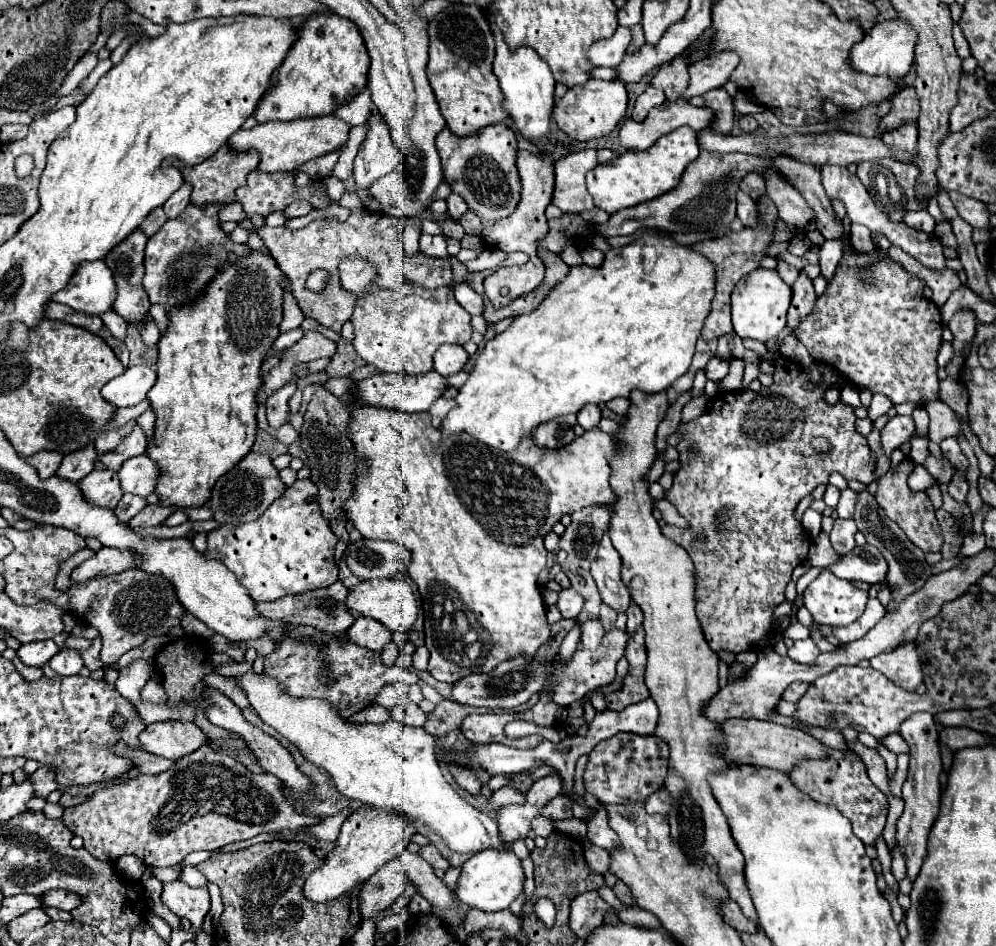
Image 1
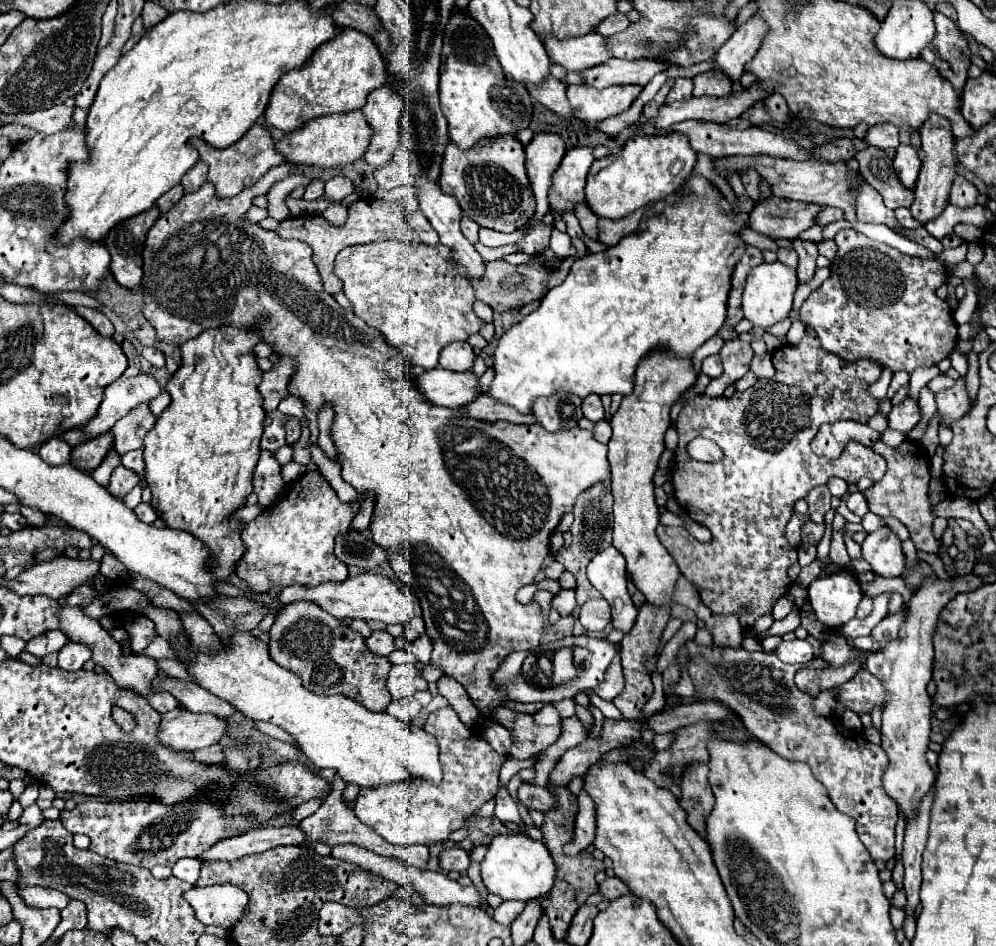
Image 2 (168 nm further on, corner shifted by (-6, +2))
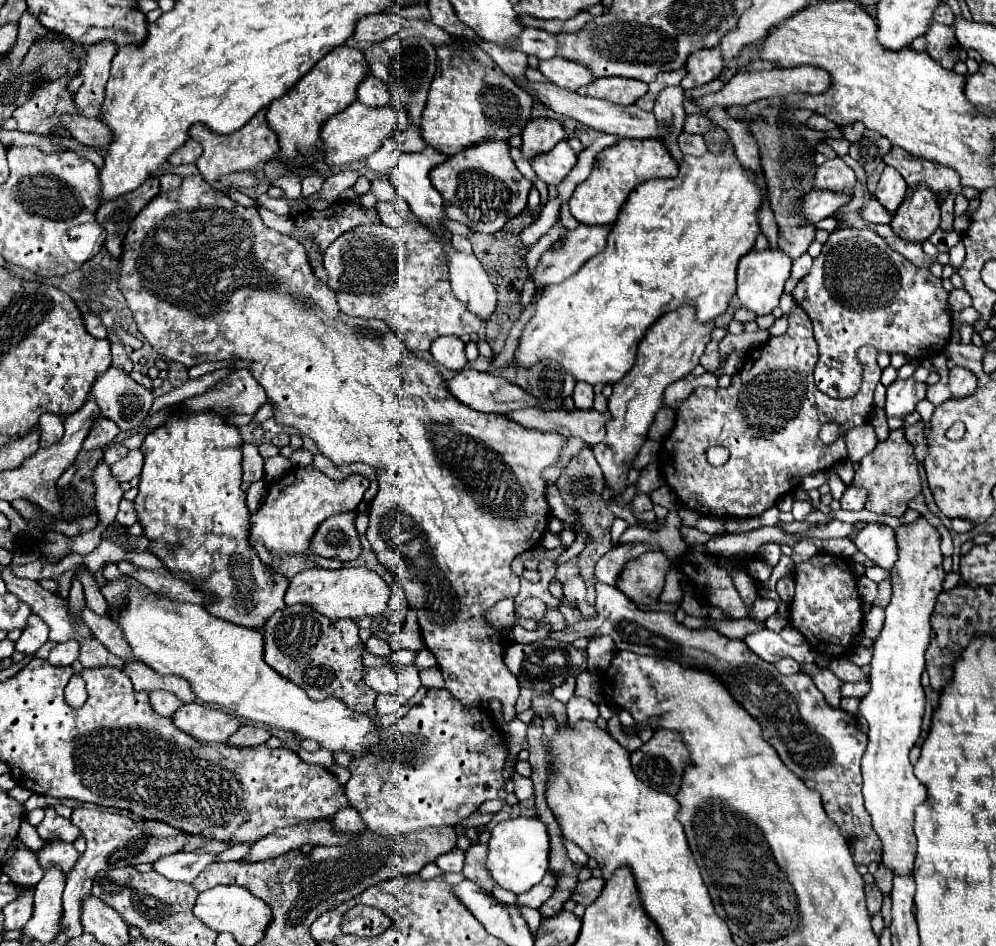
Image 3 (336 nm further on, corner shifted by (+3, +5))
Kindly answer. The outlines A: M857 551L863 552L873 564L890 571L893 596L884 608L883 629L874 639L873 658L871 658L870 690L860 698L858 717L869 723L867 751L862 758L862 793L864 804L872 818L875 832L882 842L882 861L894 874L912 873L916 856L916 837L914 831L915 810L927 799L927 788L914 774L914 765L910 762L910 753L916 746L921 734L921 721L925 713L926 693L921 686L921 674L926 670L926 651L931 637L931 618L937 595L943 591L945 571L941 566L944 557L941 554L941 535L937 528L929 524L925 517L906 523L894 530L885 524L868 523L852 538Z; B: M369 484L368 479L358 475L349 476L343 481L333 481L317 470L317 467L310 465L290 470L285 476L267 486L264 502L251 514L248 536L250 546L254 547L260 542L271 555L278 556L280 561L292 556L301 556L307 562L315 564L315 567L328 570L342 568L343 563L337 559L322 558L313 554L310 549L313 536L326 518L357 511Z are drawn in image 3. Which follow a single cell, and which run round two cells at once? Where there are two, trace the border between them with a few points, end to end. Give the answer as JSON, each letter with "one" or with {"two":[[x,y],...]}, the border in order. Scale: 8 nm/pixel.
{"A":{"two":[[894,530],[897,558],[891,570]]},"B":"one"}

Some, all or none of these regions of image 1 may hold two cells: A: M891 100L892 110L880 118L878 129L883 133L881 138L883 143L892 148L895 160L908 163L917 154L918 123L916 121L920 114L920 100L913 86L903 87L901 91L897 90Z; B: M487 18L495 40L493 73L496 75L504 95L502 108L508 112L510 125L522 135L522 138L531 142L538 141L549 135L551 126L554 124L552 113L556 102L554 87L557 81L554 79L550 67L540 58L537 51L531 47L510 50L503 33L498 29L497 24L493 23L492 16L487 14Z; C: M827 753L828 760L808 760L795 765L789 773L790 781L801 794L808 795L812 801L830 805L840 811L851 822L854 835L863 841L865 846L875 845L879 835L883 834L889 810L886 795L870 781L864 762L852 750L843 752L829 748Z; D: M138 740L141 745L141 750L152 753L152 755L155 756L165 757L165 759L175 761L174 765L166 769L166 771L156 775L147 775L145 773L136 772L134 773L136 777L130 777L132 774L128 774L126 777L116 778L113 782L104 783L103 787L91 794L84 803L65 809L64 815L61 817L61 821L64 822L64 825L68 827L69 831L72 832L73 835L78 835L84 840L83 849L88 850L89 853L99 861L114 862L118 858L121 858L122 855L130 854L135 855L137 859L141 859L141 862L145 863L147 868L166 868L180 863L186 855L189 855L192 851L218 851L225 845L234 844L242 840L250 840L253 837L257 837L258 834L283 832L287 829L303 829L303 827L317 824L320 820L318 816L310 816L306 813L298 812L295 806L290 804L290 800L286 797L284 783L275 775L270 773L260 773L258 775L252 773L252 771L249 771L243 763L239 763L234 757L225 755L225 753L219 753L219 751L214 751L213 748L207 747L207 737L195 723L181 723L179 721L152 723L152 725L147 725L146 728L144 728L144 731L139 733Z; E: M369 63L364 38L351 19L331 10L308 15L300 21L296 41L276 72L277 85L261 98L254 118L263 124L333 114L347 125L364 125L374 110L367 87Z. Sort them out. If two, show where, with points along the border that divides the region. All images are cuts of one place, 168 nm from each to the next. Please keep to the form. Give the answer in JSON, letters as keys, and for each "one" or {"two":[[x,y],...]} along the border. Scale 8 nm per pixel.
{"A":{"two":[[915,121],[905,121],[894,129],[882,132]]},"B":"one","C":"one","D":{"two":[[205,745],[203,744],[175,761]]},"E":{"two":[[366,86],[346,102],[343,102],[333,113]]}}

